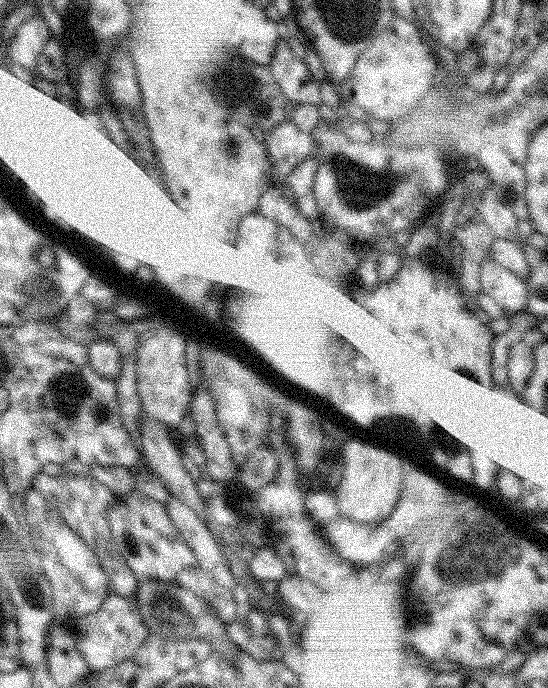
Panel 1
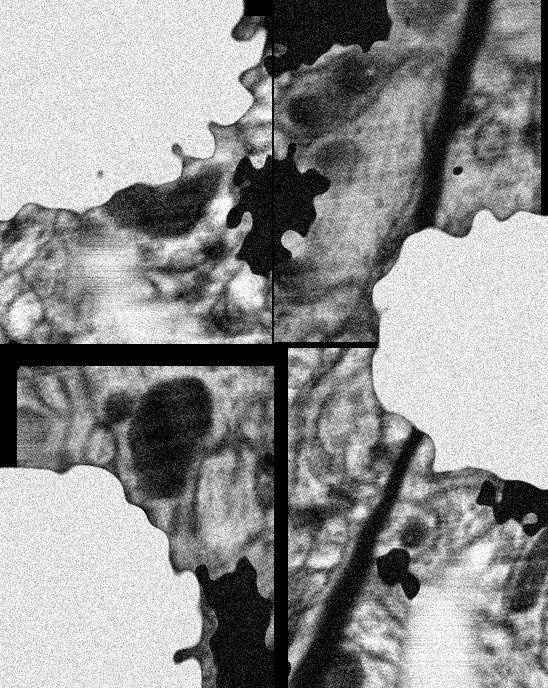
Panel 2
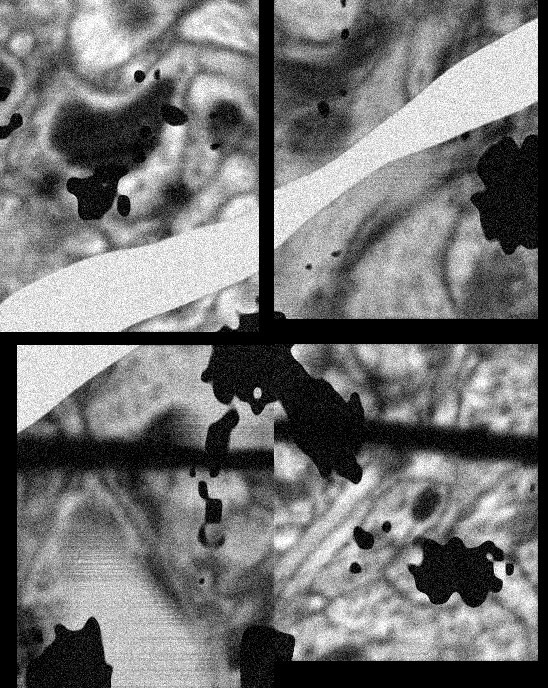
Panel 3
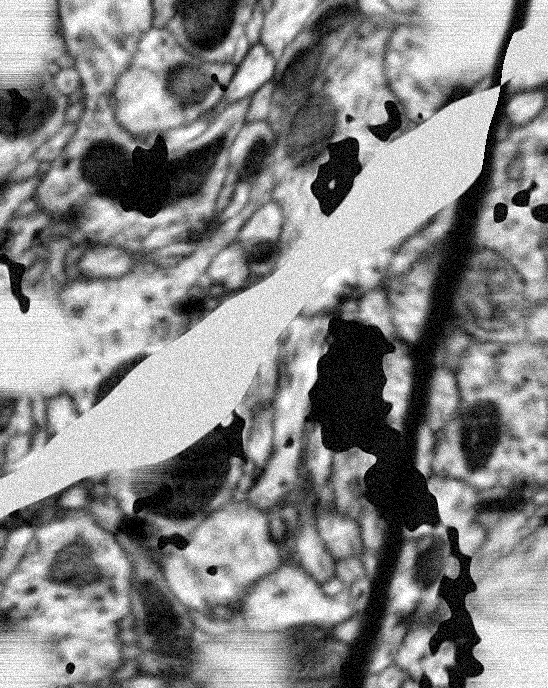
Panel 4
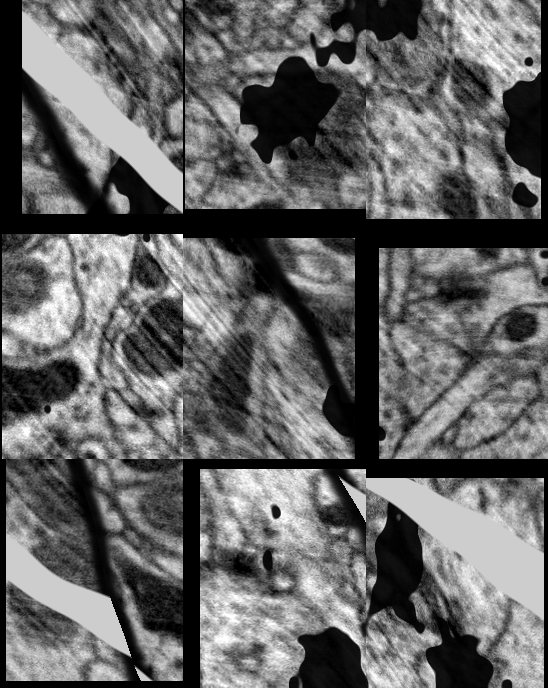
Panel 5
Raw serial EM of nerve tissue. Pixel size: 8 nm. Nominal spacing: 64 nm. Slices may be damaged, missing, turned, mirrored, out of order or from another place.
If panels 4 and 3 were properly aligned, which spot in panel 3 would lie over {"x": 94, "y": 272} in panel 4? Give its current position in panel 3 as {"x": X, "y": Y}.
{"x": 71, "y": 255}

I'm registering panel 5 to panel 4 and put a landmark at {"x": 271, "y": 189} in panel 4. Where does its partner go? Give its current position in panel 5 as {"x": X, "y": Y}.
{"x": 94, "y": 646}

